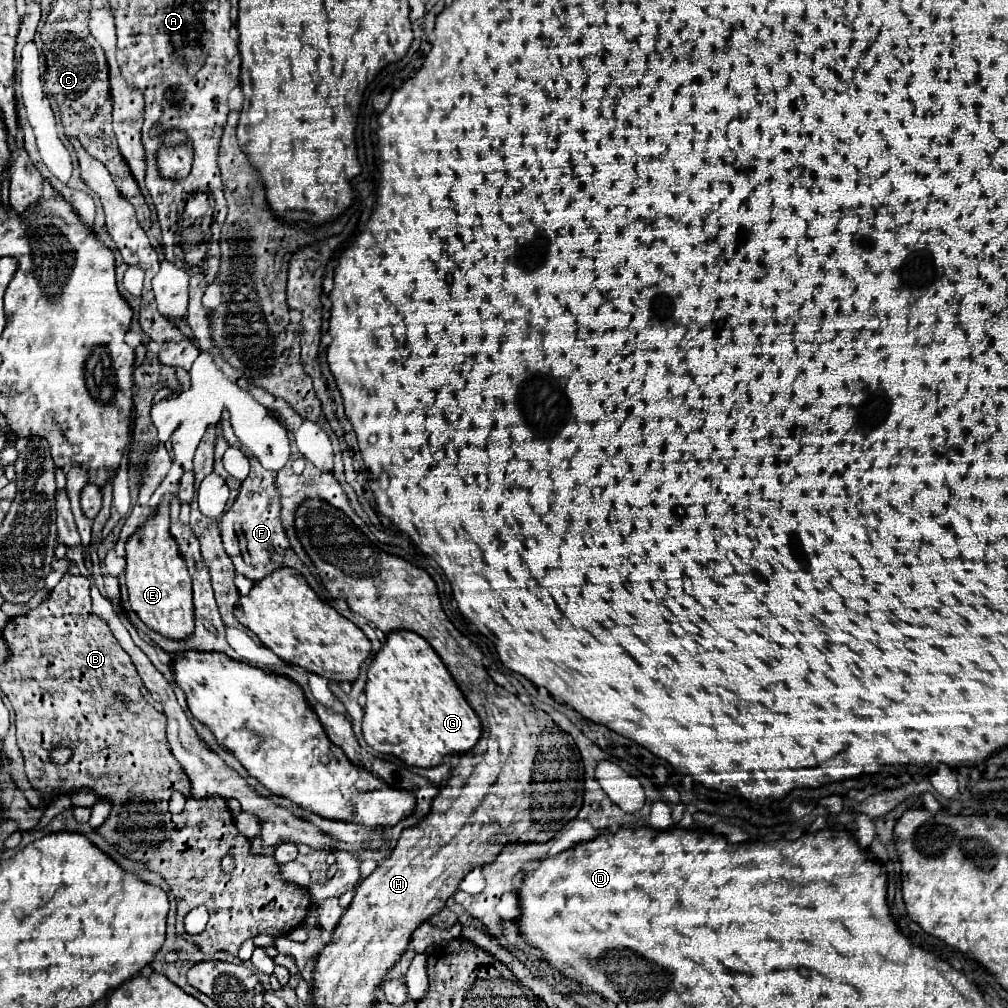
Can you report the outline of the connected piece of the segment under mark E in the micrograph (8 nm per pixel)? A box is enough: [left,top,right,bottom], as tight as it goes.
[126,495,194,641]

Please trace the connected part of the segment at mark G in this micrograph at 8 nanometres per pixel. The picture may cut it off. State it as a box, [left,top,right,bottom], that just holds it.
[362,631,482,767]

